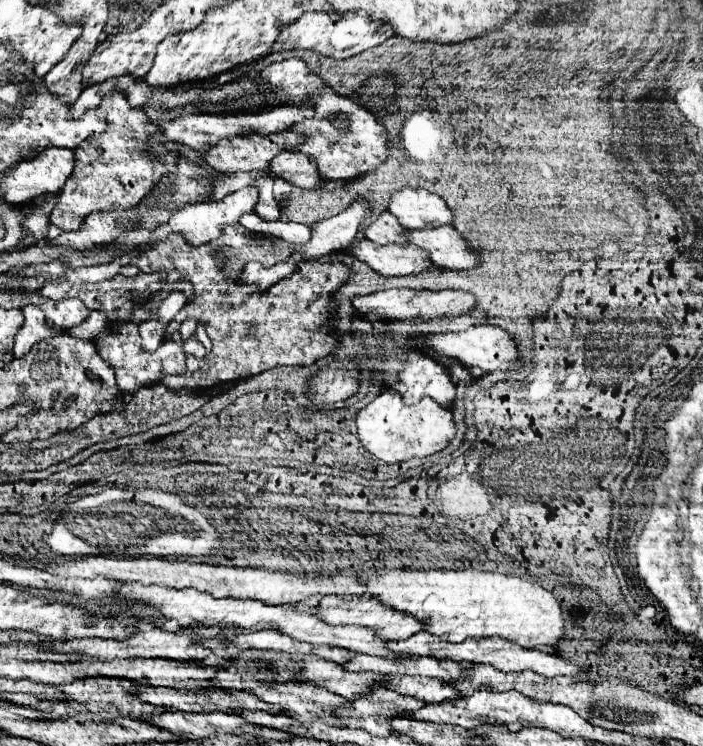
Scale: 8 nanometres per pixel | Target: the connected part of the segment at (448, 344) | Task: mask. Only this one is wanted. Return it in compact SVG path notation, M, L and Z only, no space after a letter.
M471 326L461 332L429 332L429 334L419 334L417 338L423 340L423 344L435 350L439 356L457 360L465 368L481 368L483 372L489 372L489 370L507 370L507 368L517 370L521 366L515 342L505 330L497 326Z

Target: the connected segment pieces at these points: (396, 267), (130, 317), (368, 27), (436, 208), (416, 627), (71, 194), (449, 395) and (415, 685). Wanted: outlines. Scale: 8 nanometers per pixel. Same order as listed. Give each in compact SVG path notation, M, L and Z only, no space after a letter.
M367 238L357 240L353 246L345 248L343 252L353 254L357 260L365 262L369 268L379 272L381 276L405 276L423 270L433 270L425 250L417 248L415 244L375 244Z
M171 272L171 274L139 274L135 278L125 278L121 274L117 274L111 280L99 282L99 284L45 284L39 292L41 296L53 298L53 300L63 300L63 298L79 298L89 310L103 310L107 312L109 320L125 320L125 322L141 322L149 318L149 312L155 310L159 306L159 302L165 298L167 292L179 290L187 296L187 302L191 300L191 284L189 282L179 282L179 284L171 284L177 282L181 278L179 272Z
M305 12L297 18L289 28L281 30L279 38L273 44L273 50L293 50L293 48L309 48L323 56L331 56L337 60L351 58L367 48L373 48L393 36L393 28L381 20L369 20L365 12L345 12L345 14L327 14L327 12Z
M419 188L395 190L389 198L387 210L405 228L435 228L451 224L453 220L453 214L443 198Z
M325 596L325 600L321 600L321 604L317 606L317 618L327 624L365 626L383 636L383 640L405 640L423 628L417 618L403 614L395 608L383 606L379 600L341 600L341 596Z
M113 92L101 102L103 118L107 120L107 130L83 142L75 150L75 168L67 178L63 190L57 194L57 206L53 208L53 224L61 230L77 230L83 220L95 210L113 210L117 206L133 206L143 196L147 196L153 186L159 184L163 174L173 172L177 164L171 160L175 154L165 158L149 158L145 152L151 148L145 140L155 130L141 108L131 108L125 94Z
M409 350L409 354L405 354L403 368L397 372L395 390L409 406L417 404L423 396L431 396L443 408L449 408L455 398L455 386L445 366L417 350Z
M389 674L389 684L385 684L389 690L397 690L405 696L413 696L421 702L443 702L443 700L453 700L457 698L457 690L451 688L449 684L443 684L439 678L425 678L425 676L399 676L399 674Z

